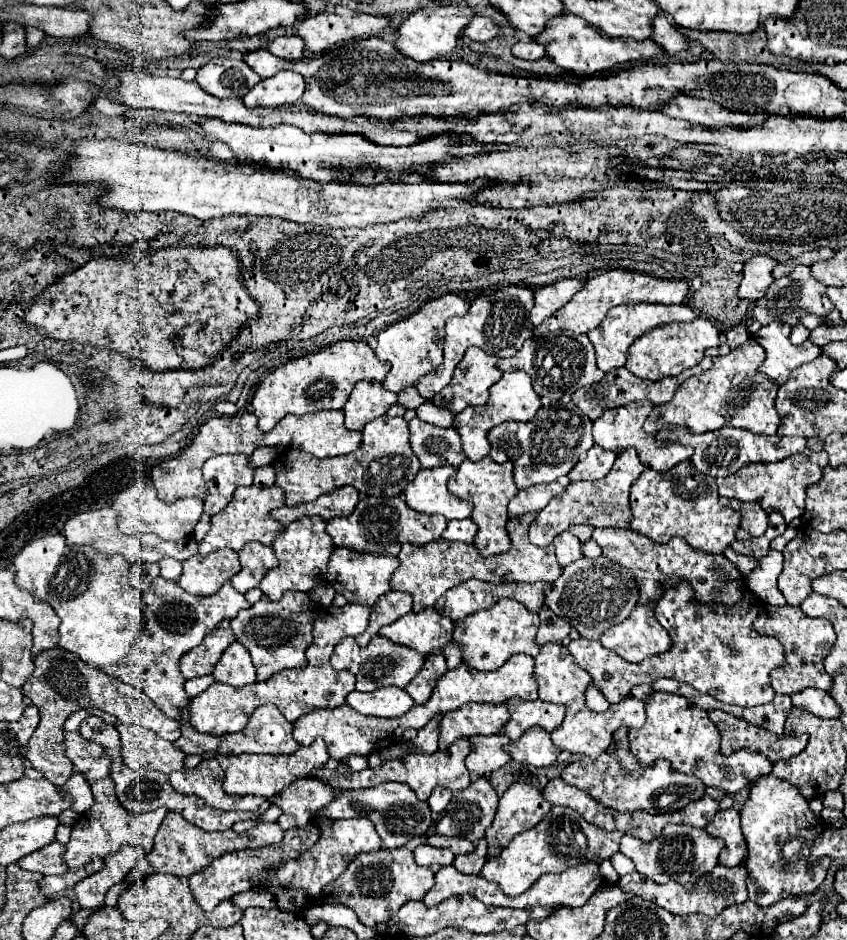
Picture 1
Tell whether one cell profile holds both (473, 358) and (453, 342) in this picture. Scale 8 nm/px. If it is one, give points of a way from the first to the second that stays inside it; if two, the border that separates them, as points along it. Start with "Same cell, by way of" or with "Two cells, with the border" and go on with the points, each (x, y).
Two cells, with the border (431, 400), (440, 391), (443, 391), (444, 387), (448, 386), (453, 372), (462, 360), (464, 353), (471, 346), (474, 346)

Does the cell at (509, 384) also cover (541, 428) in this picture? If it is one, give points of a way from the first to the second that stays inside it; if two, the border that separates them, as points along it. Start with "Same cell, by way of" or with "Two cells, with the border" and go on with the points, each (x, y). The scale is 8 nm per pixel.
Two cells, with the border (489, 456), (491, 443), (488, 439), (488, 433), (494, 427), (510, 421), (531, 421), (535, 419), (538, 411), (543, 407)

